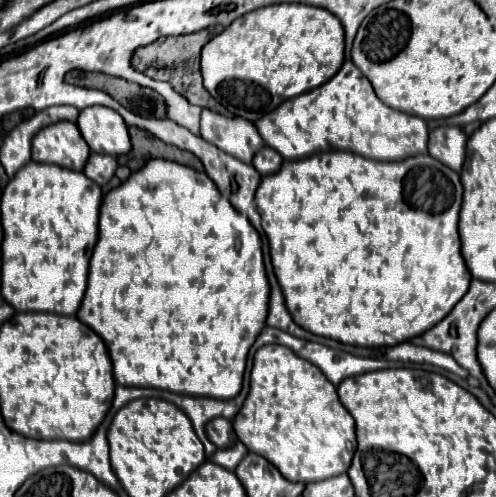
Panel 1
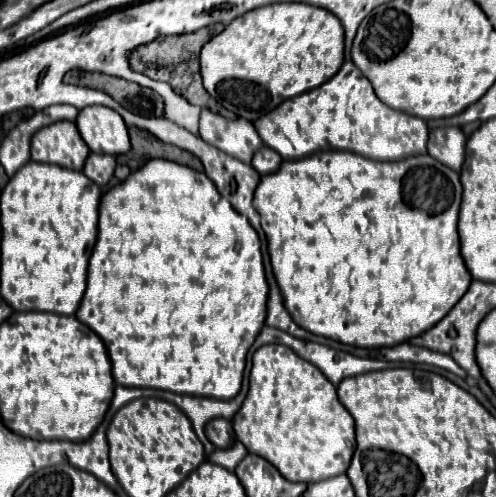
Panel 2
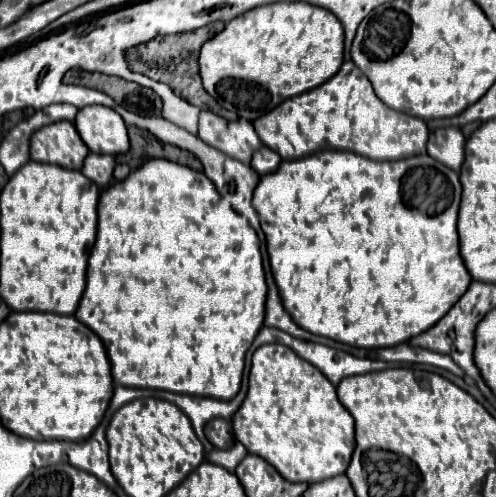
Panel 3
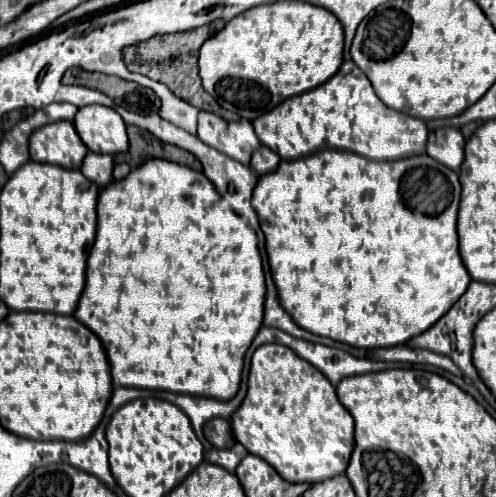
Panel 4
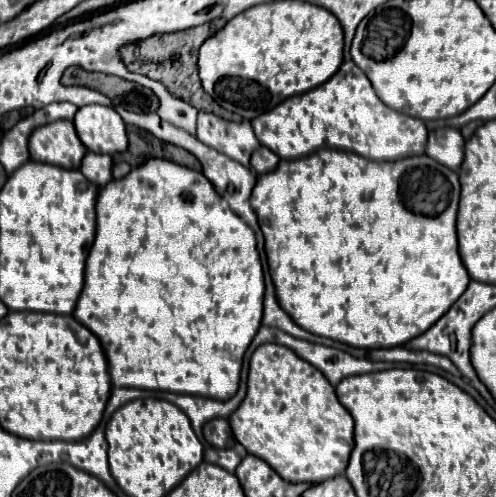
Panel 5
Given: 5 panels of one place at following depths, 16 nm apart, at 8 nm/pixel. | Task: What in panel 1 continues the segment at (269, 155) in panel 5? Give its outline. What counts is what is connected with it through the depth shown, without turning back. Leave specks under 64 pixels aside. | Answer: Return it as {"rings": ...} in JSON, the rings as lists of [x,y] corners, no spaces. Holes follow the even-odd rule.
{"rings":[[[264,146],[256,152],[254,160],[252,160],[252,166],[260,172],[260,176],[268,176],[272,172],[278,172],[280,170],[280,164],[282,164],[282,158],[278,156],[276,150]]]}

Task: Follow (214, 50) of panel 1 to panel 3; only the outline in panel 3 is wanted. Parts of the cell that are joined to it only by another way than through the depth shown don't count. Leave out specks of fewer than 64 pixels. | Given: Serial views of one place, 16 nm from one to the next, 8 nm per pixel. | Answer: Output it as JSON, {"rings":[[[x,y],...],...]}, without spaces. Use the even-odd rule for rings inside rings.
{"rings":[[[272,2],[272,4],[266,4],[266,6],[258,6],[258,8],[252,8],[240,16],[236,16],[232,22],[226,24],[226,28],[222,32],[218,32],[216,36],[212,36],[200,50],[200,76],[202,76],[202,84],[204,84],[204,90],[226,110],[230,112],[236,112],[240,118],[246,118],[246,120],[256,120],[258,116],[270,112],[272,108],[276,108],[282,100],[286,98],[292,98],[292,96],[298,96],[298,94],[304,94],[320,84],[324,84],[326,80],[330,80],[342,66],[342,50],[344,50],[344,30],[342,30],[342,24],[336,20],[336,16],[332,16],[332,12],[320,8],[320,6],[312,6],[308,2]]]}

